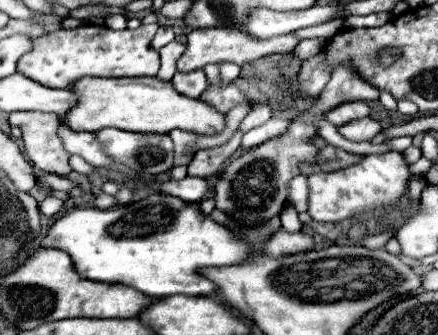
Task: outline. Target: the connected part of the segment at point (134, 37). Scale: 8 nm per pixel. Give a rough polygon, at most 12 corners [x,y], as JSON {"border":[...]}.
{"border":[[84,24],[32,40],[16,68],[48,88],[156,76],[158,24]]}

